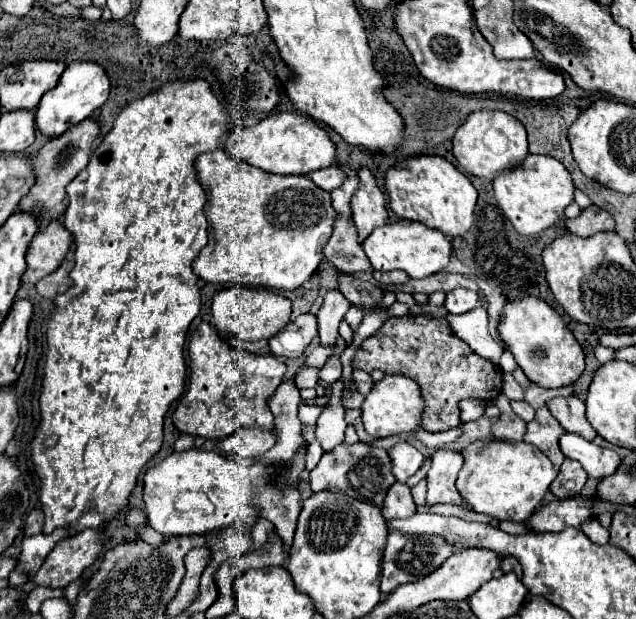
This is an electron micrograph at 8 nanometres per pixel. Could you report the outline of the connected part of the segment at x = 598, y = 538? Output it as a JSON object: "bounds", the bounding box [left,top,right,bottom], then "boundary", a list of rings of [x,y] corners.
{"bounds":[581,518,609,544],"boundary":[[[593,518],[591,524],[583,524],[581,530],[593,544],[607,544],[609,542],[609,532],[597,522],[597,518]]]}

